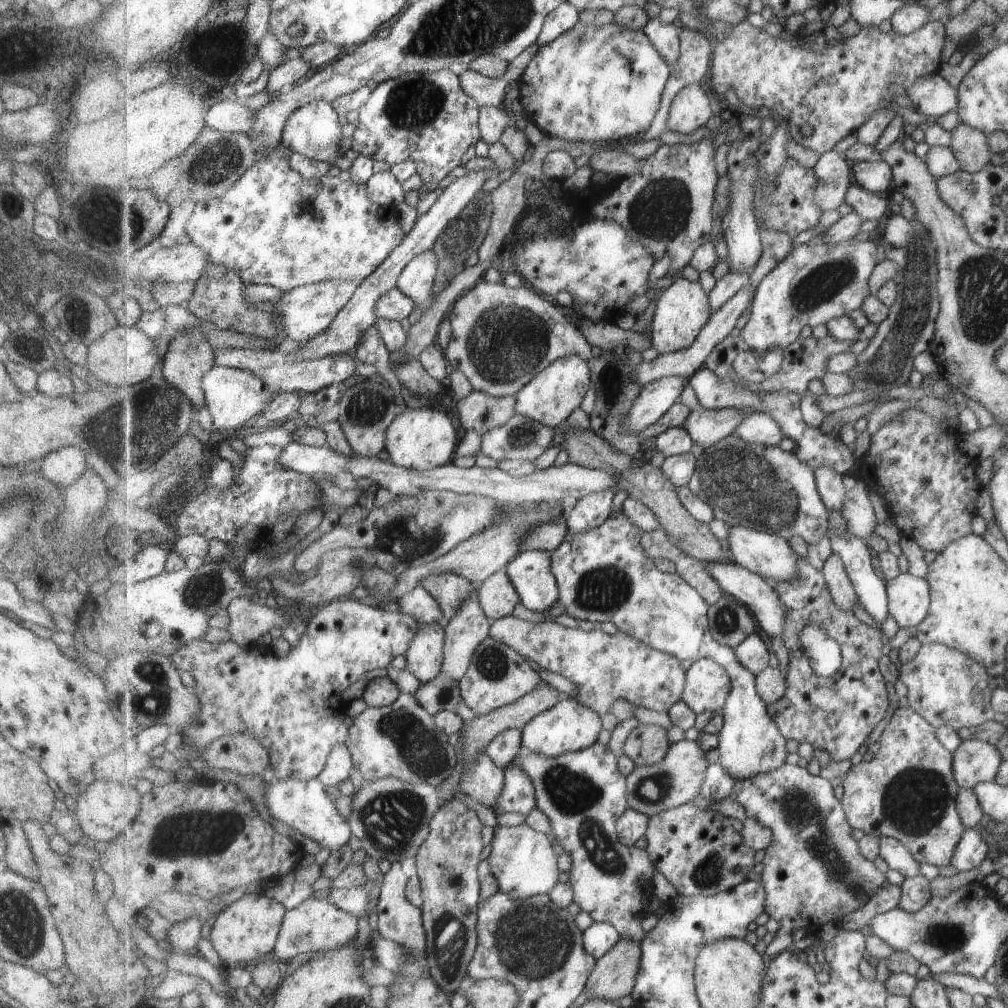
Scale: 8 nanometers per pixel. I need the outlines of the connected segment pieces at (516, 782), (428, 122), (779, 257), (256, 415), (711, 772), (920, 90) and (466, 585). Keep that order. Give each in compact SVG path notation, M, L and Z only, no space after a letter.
M510 765L505 769L505 787L494 812L514 812L526 818L535 808L538 808L538 794L529 774L521 766Z
M444 69L443 71L436 71L433 73L406 73L399 76L397 79L392 79L372 88L367 102L361 106L360 111L360 121L359 125L356 127L354 133L352 134L353 142L352 149L357 152L357 154L364 156L371 156L375 161L383 161L388 163L391 167L395 164L407 161L415 160L417 162L416 174L422 179L422 183L435 181L437 183L441 180L445 180L449 176L449 172L453 172L457 166L461 165L461 160L465 156L465 152L475 146L479 140L481 140L481 130L480 130L480 105L477 103L475 98L471 98L467 95L462 88L462 82L460 80L459 71L457 69Z
M763 225L760 228L763 236L763 254L749 275L752 289L755 289L770 271L785 260L793 248L793 236L783 232L771 232Z
M216 365L203 376L202 386L215 430L222 434L225 430L235 430L243 427L244 424L253 423L255 425L262 418L271 400L271 392L267 390L265 382L257 378L251 370L243 370L243 368Z
M711 764L705 772L700 794L719 802L731 796L731 792L737 790L739 784L738 779L731 774L731 770L727 770L723 764Z
M940 73L921 78L905 90L911 102L915 104L915 111L927 118L938 118L959 108L959 90Z
M453 572L431 574L419 584L419 587L425 588L439 602L445 616L444 623L457 616L459 608L473 596L475 586L467 578Z

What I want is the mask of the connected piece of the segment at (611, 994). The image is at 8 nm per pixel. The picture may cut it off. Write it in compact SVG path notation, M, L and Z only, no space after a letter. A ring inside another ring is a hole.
M622 936L619 943L598 960L587 980L589 999L607 998L618 1004L621 998L632 995L641 968L641 943Z

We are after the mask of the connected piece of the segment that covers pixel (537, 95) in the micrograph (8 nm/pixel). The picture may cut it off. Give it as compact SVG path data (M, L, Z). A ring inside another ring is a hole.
M580 21L577 22L575 28L567 30L557 40L549 42L546 46L541 46L537 54L533 56L527 71L518 82L520 110L529 122L533 122L549 137L558 137L570 142L599 142L599 140L617 140L619 142L625 140L628 144L633 144L635 138L639 138L643 132L647 132L649 126L653 124L653 120L655 120L655 116L659 113L659 108L662 106L664 90L671 76L671 68L669 68L667 60L663 58L661 50L651 42L651 38L647 38L644 30L632 30L614 21L605 24L605 26L599 26L599 28L591 26L591 24L583 24Z

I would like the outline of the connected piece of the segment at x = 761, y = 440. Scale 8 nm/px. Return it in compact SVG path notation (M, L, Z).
M755 413L747 416L737 426L733 435L745 440L745 442L761 444L761 446L776 446L785 438L783 426L779 426L779 424L781 422L777 422L769 414Z

